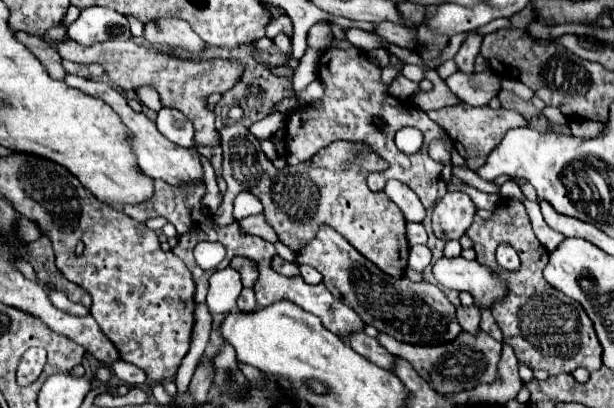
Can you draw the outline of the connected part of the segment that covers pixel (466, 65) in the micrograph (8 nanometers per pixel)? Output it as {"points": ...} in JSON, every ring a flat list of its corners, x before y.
{"points":[[468,32,466,34,466,38,464,38,464,42,462,42,462,46,460,46,460,50,458,50,456,58,454,58,462,72,472,72,474,70,474,58,480,52,482,38,484,36,478,34,478,32]]}

